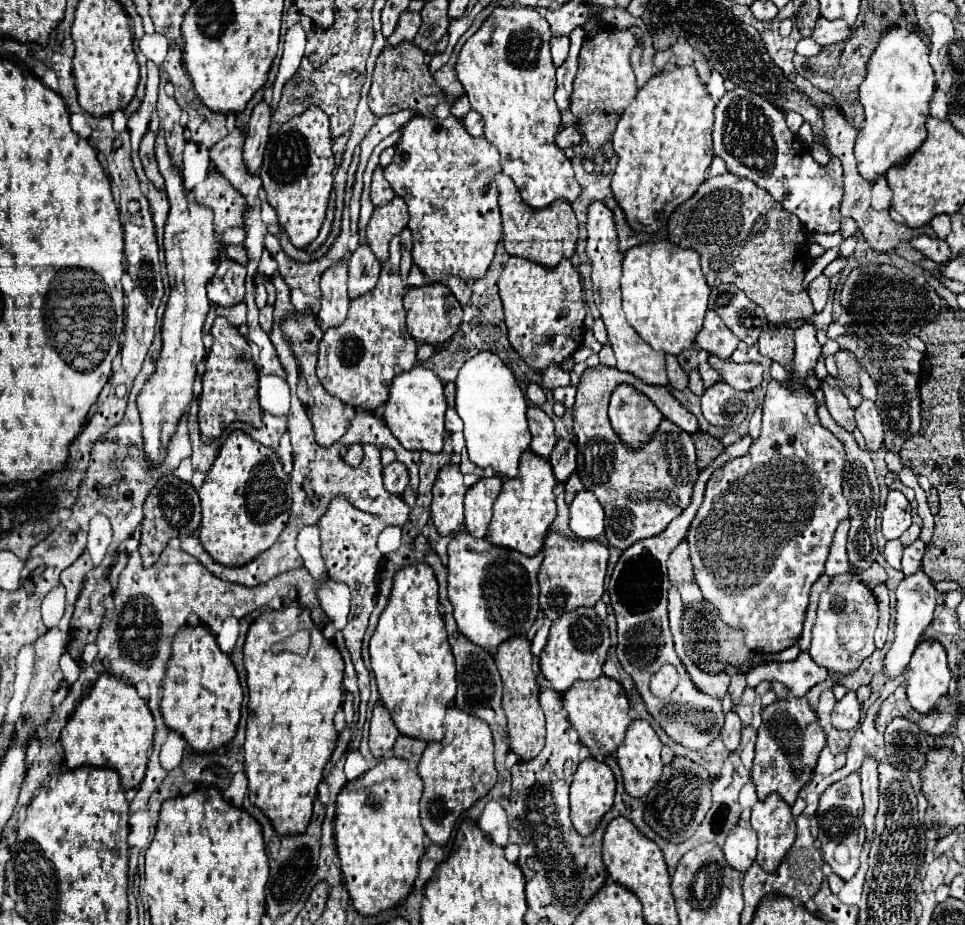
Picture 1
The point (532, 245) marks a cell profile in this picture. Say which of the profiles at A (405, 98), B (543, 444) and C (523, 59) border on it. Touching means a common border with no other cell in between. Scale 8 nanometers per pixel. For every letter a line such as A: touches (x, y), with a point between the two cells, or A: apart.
A: apart
B: apart
C: touches (526, 202)

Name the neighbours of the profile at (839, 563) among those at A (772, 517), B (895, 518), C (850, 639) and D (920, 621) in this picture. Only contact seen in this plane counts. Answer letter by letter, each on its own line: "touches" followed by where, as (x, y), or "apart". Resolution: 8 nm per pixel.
A: touches (828, 553)
B: apart
C: touches (841, 573)
D: apart

